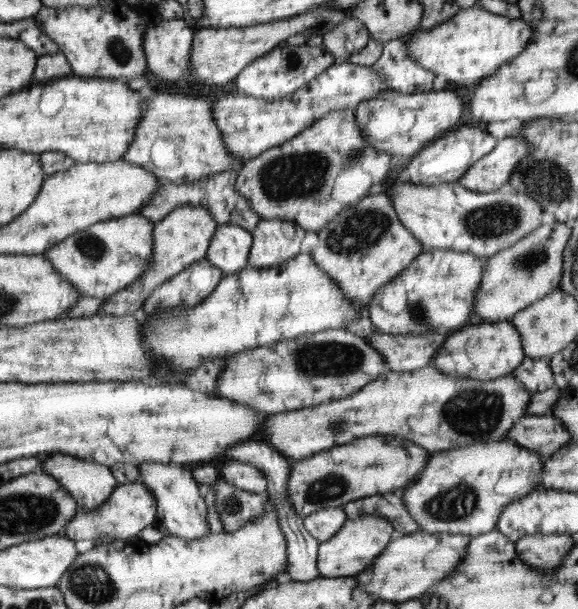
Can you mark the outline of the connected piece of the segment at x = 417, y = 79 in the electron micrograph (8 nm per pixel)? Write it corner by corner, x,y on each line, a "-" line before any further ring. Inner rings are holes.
406,39
383,43
383,51
372,66
383,76
387,90
416,94
432,91
435,74
409,55

